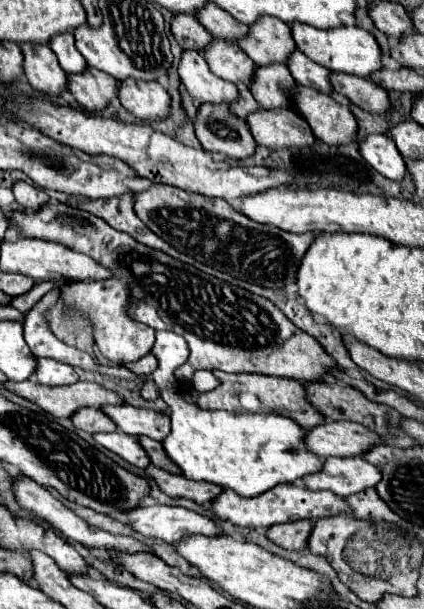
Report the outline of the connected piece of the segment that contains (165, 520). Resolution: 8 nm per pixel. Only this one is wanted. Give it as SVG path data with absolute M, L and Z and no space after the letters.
M145 505L127 513L133 521L131 527L143 537L163 539L165 543L177 543L189 535L221 535L217 523L195 511L167 505Z

